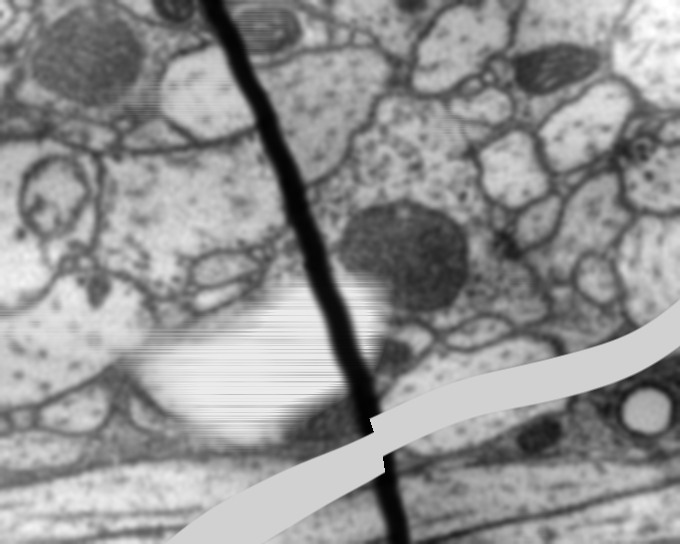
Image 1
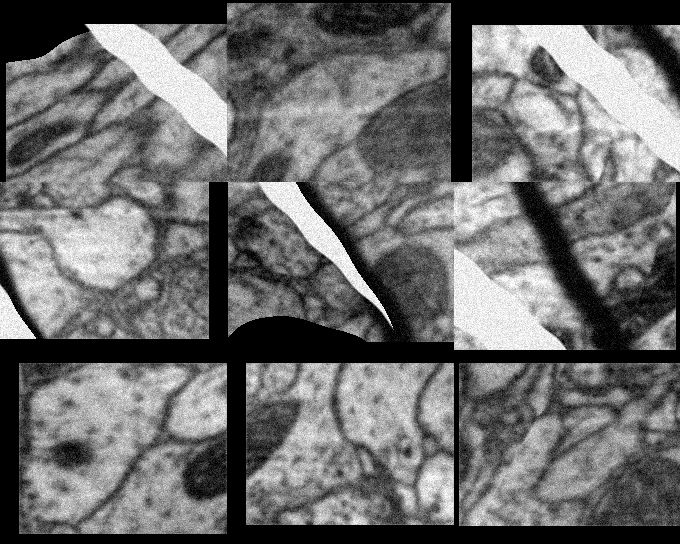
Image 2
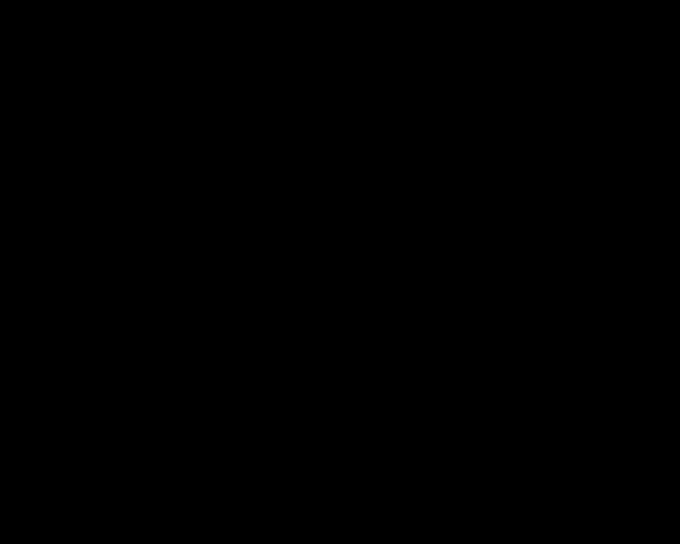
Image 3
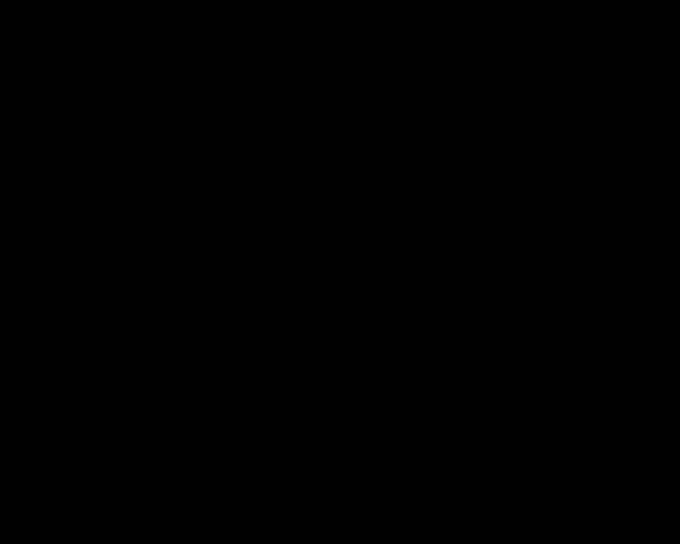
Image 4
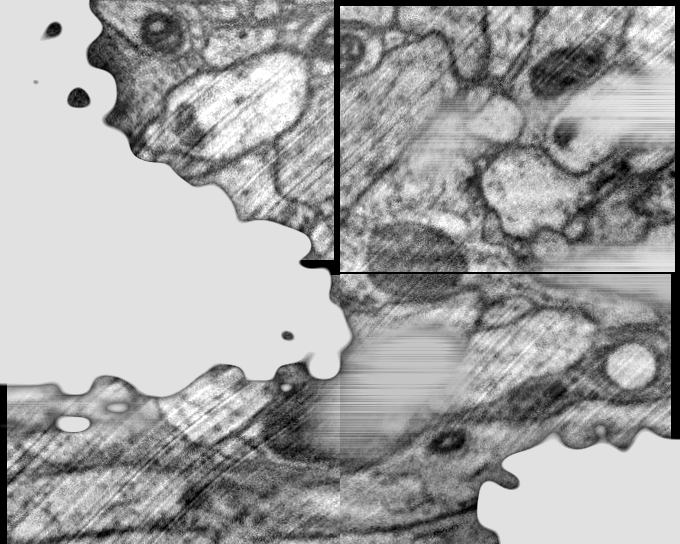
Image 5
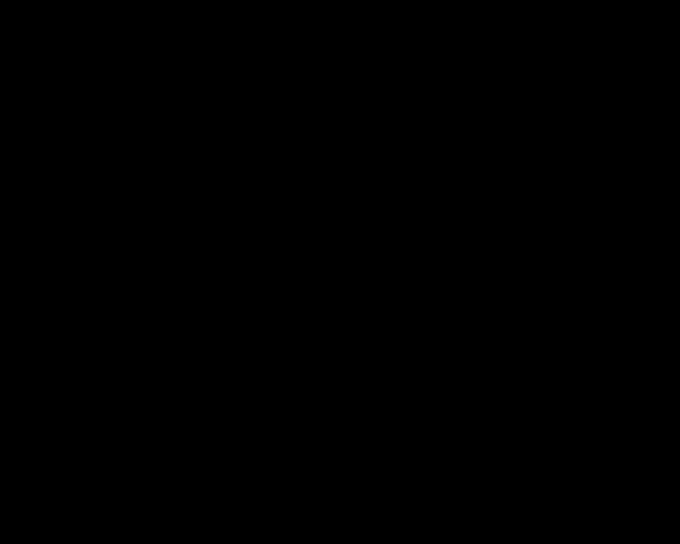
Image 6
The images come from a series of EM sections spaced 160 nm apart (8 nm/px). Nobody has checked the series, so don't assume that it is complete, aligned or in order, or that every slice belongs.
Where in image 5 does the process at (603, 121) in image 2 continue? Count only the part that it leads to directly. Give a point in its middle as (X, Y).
(508, 22)

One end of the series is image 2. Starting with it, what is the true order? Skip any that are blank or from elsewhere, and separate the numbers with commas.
2, 1, 5

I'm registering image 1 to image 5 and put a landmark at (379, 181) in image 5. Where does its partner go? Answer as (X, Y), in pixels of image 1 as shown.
(367, 160)

